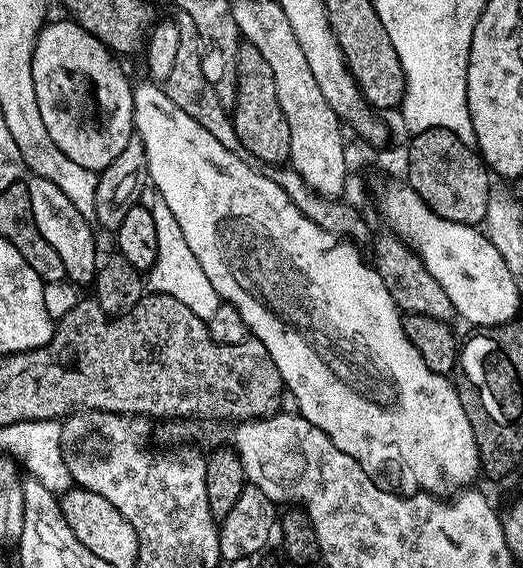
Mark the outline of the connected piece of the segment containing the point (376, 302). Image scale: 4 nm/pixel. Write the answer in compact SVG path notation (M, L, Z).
M152 81L136 84L133 87L133 125L136 138L141 140L143 149L147 153L147 169L149 170L149 183L158 191L160 202L175 213L175 221L179 221L179 229L183 229L183 238L195 253L195 261L199 261L199 269L207 273L215 293L222 301L235 305L247 325L249 335L254 339L263 341L267 345L267 353L271 353L271 361L279 365L279 373L282 375L284 390L297 402L296 410L311 425L323 429L327 437L347 457L355 457L355 461L366 465L373 462L389 463L392 459L398 459L409 470L409 475L418 483L422 492L438 497L449 497L462 489L468 488L473 478L481 471L481 455L477 435L473 432L473 423L457 396L457 391L448 383L446 376L439 372L433 372L427 367L427 363L420 355L419 349L411 343L404 331L402 312L398 310L396 301L391 297L383 279L377 272L376 267L365 264L365 259L360 255L358 248L348 238L332 235L325 229L321 229L315 221L304 216L299 209L289 200L289 195L273 179L272 174L264 173L256 166L248 167L246 160L235 152L229 152L211 134L203 129L199 122L195 121L190 114L183 113L175 102L171 101L165 92L164 86Z

